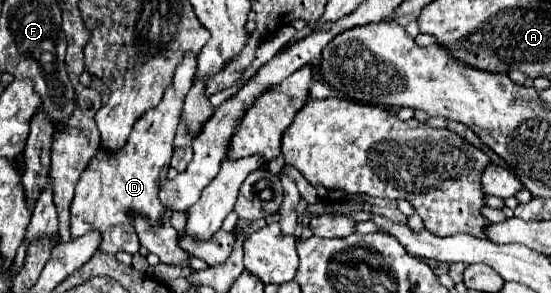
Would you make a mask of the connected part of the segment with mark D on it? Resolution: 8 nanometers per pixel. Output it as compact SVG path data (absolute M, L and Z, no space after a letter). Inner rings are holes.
M186 53L182 63L174 71L172 85L168 85L168 91L164 91L162 101L146 111L132 127L130 137L126 139L126 145L118 149L116 153L102 153L98 151L94 159L88 163L86 171L82 173L78 185L76 185L76 195L70 207L72 223L70 231L72 237L82 237L86 231L100 229L102 231L102 253L116 255L118 251L138 251L138 235L130 223L130 217L140 215L150 219L152 225L160 221L160 217L166 213L164 205L158 199L160 183L166 179L168 167L170 167L170 157L172 157L172 141L176 127L180 123L182 115L182 103L192 87L196 71L196 55Z

